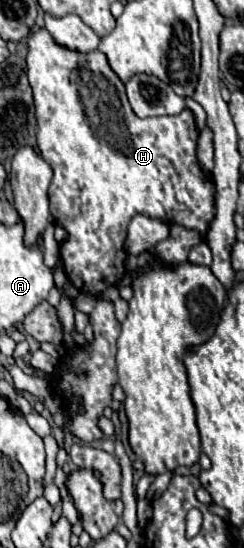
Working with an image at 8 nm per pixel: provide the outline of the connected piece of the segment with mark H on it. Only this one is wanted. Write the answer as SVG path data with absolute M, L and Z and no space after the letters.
M41 27L37 31L31 31L31 35L29 35L29 43L27 43L27 77L29 77L29 83L31 83L31 89L33 89L35 117L37 117L37 125L39 125L37 127L37 147L39 147L41 157L55 171L53 181L49 185L51 217L55 219L57 225L65 227L67 233L69 233L69 237L59 247L61 261L63 261L63 269L65 269L67 277L71 279L71 283L79 291L85 291L85 293L91 293L91 295L99 295L107 287L113 287L113 285L117 285L121 281L121 277L125 275L123 259L127 257L127 253L123 251L123 235L127 235L127 223L131 221L131 215L135 215L135 211L143 211L143 215L155 215L157 219L163 219L167 225L183 223L183 227L195 227L197 231L203 231L203 235L207 233L207 227L209 227L211 219L215 217L215 185L209 179L205 179L205 173L197 165L195 147L197 147L199 133L195 129L195 119L193 119L193 113L189 109L181 111L175 117L147 117L147 119L139 119L129 107L123 81L109 67L109 61L107 61L107 57L101 51L81 53L81 51L69 49L65 45L59 45L59 43L55 43L55 39L51 37L51 33L45 27Z

